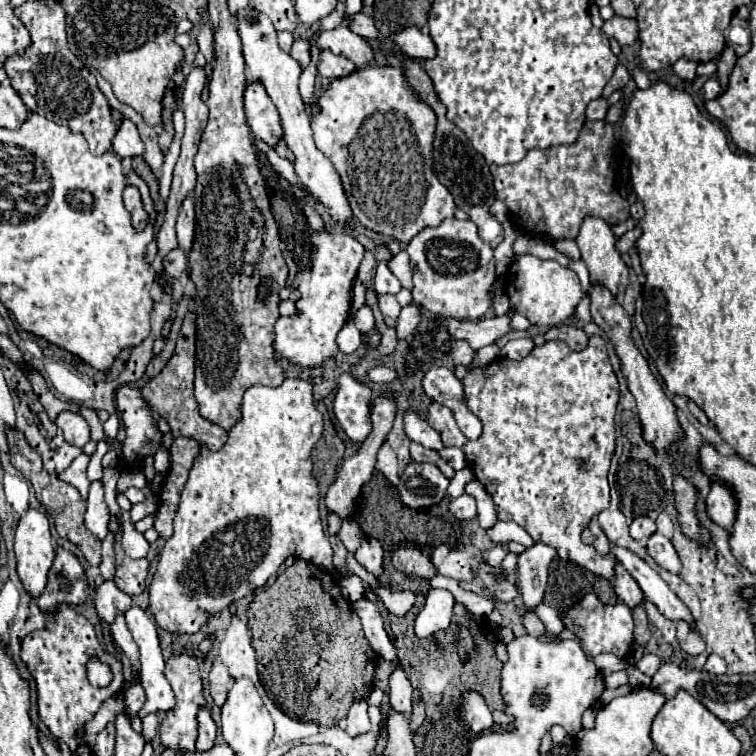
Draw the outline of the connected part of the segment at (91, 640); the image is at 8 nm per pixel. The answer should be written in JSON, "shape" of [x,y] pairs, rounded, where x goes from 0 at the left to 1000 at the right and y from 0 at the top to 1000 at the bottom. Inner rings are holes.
{"shape":[[[81,799],[71,808],[71,820],[75,823],[75,839],[70,833],[52,833],[41,836],[30,844],[28,849],[28,873],[36,878],[38,889],[46,897],[49,905],[49,934],[52,934],[52,947],[54,955],[78,976],[83,979],[94,995],[102,995],[102,989],[110,984],[112,974],[102,971],[104,963],[110,963],[112,955],[123,952],[128,939],[139,926],[147,921],[157,918],[160,910],[165,907],[163,899],[163,878],[155,870],[139,870],[139,860],[134,857],[123,825],[107,815],[107,812],[94,812],[94,802]],[[131,868],[136,876],[144,876],[149,886],[149,902],[142,910],[123,910],[115,899],[115,873]]]}

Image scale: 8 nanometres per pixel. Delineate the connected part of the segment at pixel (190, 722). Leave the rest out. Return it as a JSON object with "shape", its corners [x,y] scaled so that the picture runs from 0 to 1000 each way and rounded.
{"shape":[[[237,865],[237,868],[226,868],[218,884],[218,892],[231,913],[234,921],[234,934],[216,950],[213,960],[210,960],[210,974],[213,981],[221,989],[231,989],[231,992],[258,992],[258,979],[261,979],[261,939],[266,934],[271,934],[271,923],[269,923],[269,907],[266,907],[266,892],[263,892],[263,876],[250,868],[250,865]]]}

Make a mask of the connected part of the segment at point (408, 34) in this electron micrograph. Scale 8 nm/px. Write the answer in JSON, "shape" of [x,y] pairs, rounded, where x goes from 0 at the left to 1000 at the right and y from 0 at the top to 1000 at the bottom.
{"shape":[[[536,37],[533,42],[520,48],[520,56],[544,77],[573,77],[575,71],[575,61],[573,53],[567,50],[567,45],[562,40],[552,40],[552,37]]]}

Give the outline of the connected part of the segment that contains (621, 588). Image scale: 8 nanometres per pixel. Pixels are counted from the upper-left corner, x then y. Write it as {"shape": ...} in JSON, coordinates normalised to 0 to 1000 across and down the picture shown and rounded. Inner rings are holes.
{"shape":[[[816,743],[813,746],[813,767],[811,767],[811,778],[813,778],[813,786],[832,802],[832,804],[840,804],[851,796],[851,786],[848,786],[848,778],[843,775],[843,770],[837,770],[835,759]]]}

